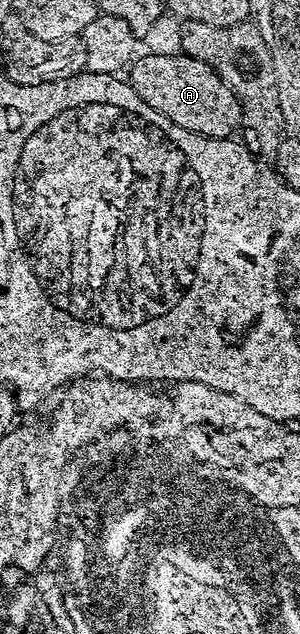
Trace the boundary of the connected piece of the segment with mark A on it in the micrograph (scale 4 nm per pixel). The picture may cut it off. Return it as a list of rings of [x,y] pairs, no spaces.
[[[146,53],[140,57],[129,66],[128,80],[136,95],[140,95],[148,107],[201,137],[226,139],[233,134],[230,133],[233,129],[235,132],[239,128],[242,107],[238,103],[238,96],[214,74],[205,61],[197,61],[185,55]]]

